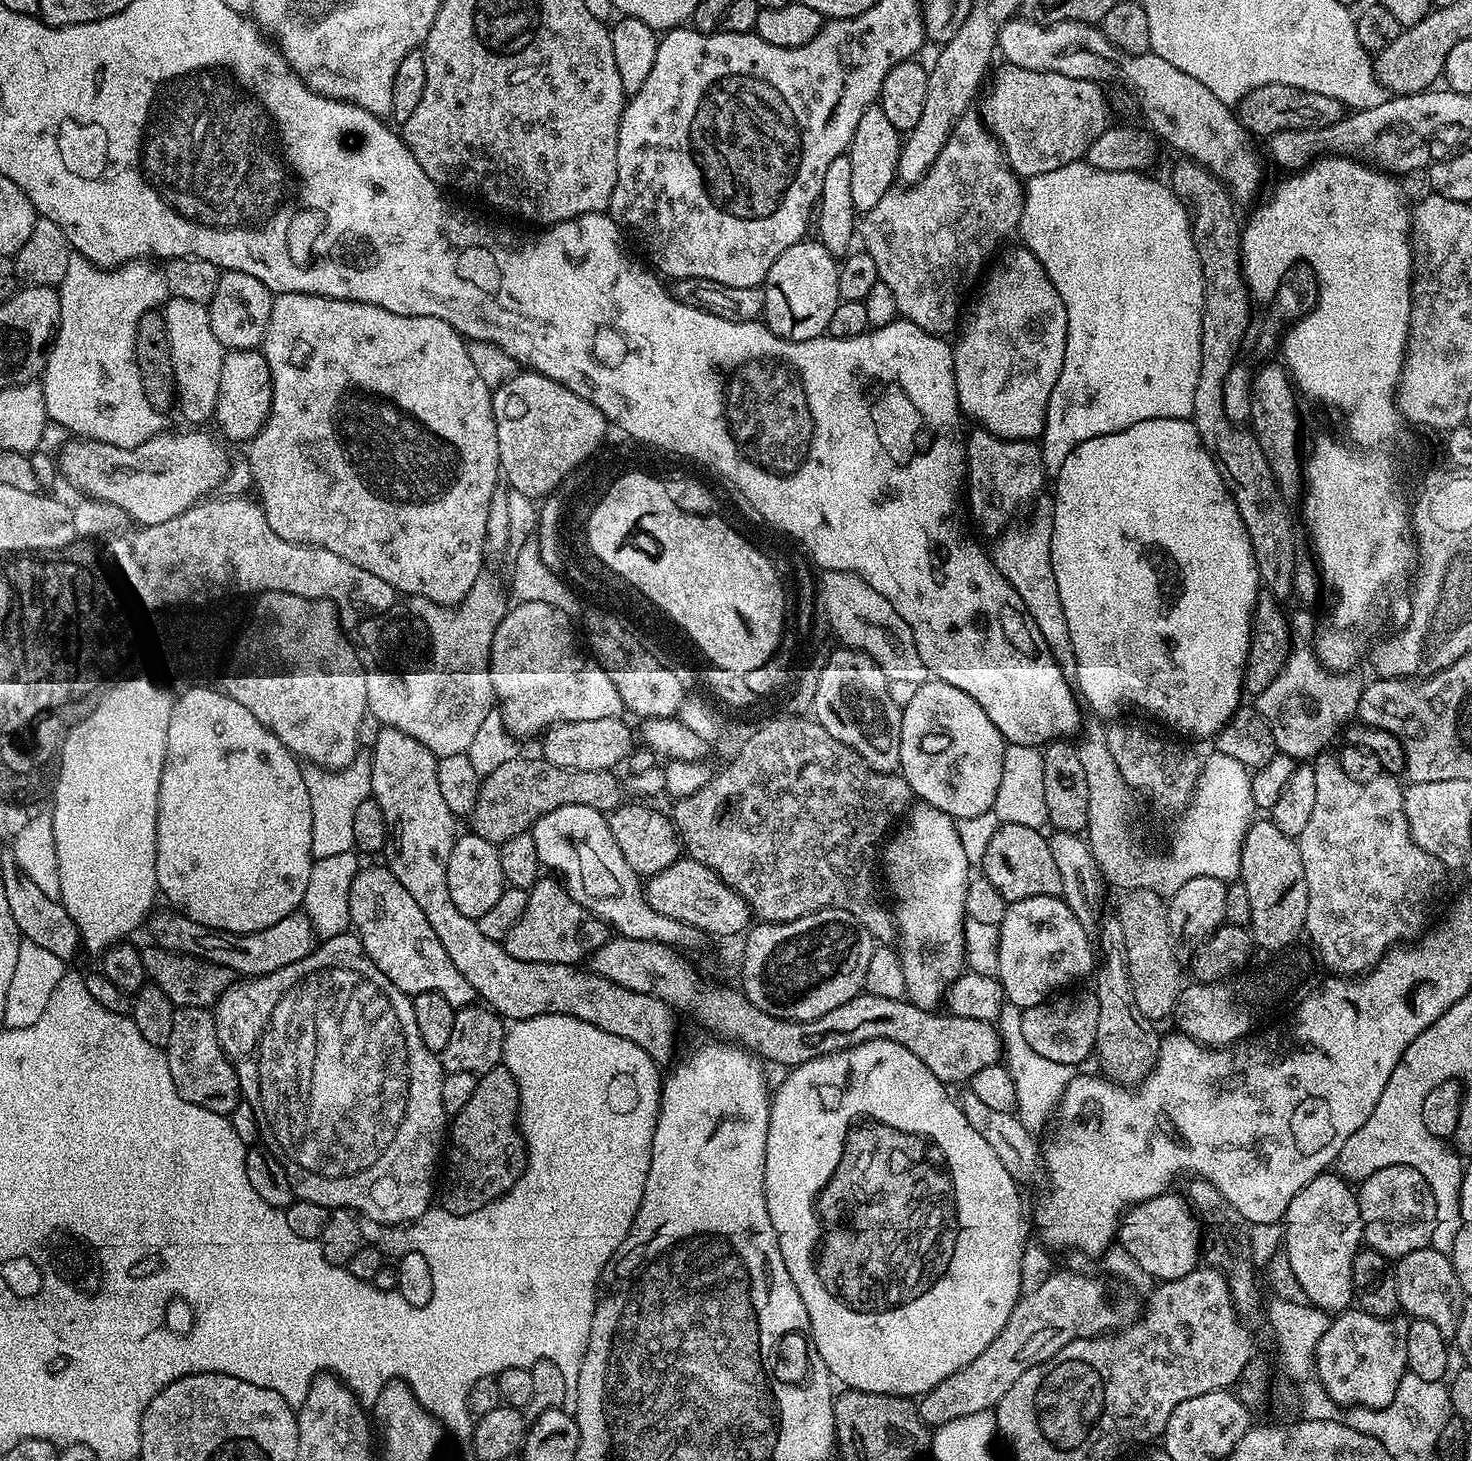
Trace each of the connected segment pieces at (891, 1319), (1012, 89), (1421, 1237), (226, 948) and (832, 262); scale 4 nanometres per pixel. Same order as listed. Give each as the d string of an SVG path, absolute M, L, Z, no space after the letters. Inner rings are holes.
M871 1040L841 1052L831 1052L829 1056L819 1056L805 1064L799 1064L797 1068L789 1071L788 1077L782 1081L780 1087L771 1093L768 1106L768 1134L766 1136L766 1170L764 1171L766 1210L770 1214L770 1220L776 1231L778 1246L782 1250L782 1258L786 1262L786 1270L790 1270L790 1278L794 1278L794 1286L798 1286L798 1294L802 1294L802 1302L810 1314L814 1346L818 1350L818 1354L822 1354L829 1372L839 1383L840 1380L844 1383L845 1389L909 1398L923 1396L925 1392L938 1386L938 1382L950 1378L950 1374L954 1374L958 1370L962 1370L962 1366L974 1362L974 1358L978 1358L978 1354L982 1354L982 1350L986 1350L986 1346L990 1346L990 1342L994 1342L994 1338L998 1338L1002 1326L1006 1326L1014 1306L1020 1301L1022 1295L1020 1271L1022 1270L1023 1250L1030 1243L1030 1237L1028 1237L1030 1224L1029 1221L1028 1224L1024 1221L1024 1204L1020 1201L1019 1192L1021 1189L1014 1178L1006 1172L1005 1167L1002 1166L1001 1158L998 1158L994 1150L990 1148L989 1143L974 1130L973 1126L970 1126L959 1103L948 1092L951 1091L941 1080L934 1078L934 1074L930 1074L930 1070L926 1070L925 1064L915 1054L910 1054L910 1050L906 1050L906 1046L898 1046L898 1042L890 1042L889 1040Z
M1004 66L984 102L984 116L1017 176L1041 176L1085 159L1088 147L1110 126L1108 100L1099 87L1094 80Z
M1401 1164L1371 1169L1364 1179L1359 1181L1358 1199L1360 1201L1360 1221L1364 1224L1363 1243L1378 1254L1395 1262L1401 1256L1414 1254L1414 1250L1422 1250L1431 1245L1436 1225L1434 1222L1434 1194L1430 1190L1426 1178L1422 1178L1422 1174L1418 1174L1418 1170Z
M300 910L282 918L282 922L274 922L274 926L266 926L266 930L257 932L214 932L186 918L181 912L167 911L157 911L151 917L151 939L157 945L166 951L180 952L182 955L197 956L198 959L211 963L220 963L229 967L240 978L255 978L270 974L274 970L282 970L282 966L290 966L290 962L298 962L309 956L314 947L312 924Z
M805 238L790 246L770 266L762 285L764 290L763 323L775 336L784 340L813 340L825 335L830 326L830 317L840 305L837 257L822 246L819 239Z

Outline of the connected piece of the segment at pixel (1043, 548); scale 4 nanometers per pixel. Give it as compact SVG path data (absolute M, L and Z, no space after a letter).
M1044 510L1037 520L1029 522L1025 528L1003 529L1004 537L996 544L994 559L998 570L1018 590L1028 611L1028 619L1042 630L1042 638L1048 649L1057 658L1072 656L1070 646L1070 626L1066 626L1066 614L1062 610L1062 598L1058 598L1058 582L1054 582L1054 566L1050 558L1050 538L1052 537L1052 513Z

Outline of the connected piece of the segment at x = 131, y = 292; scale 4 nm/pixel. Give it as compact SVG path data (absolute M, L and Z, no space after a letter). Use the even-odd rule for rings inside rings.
M72 254L70 256L66 276L62 278L58 285L58 291L60 293L60 322L56 330L56 335L49 347L48 361L42 373L46 410L48 411L48 419L53 425L61 424L62 427L69 428L72 431L69 433L75 434L77 437L87 440L97 440L103 444L118 446L119 448L137 448L142 442L161 435L165 431L165 417L161 413L156 412L154 406L150 406L150 402L146 402L146 394L144 393L142 378L140 377L138 362L136 361L136 327L142 318L142 314L159 309L170 295L163 271L159 267L156 269L152 264L155 263L134 260L127 264L107 268L97 267L91 261L87 260L85 256L79 254Z

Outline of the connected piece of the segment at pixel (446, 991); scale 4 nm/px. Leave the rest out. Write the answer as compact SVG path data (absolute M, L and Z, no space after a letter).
M387 866L361 867L350 886L350 924L360 937L364 953L398 990L409 994L437 992L457 1010L477 999L470 982L466 982L466 978L458 974L458 966L450 962L450 954L446 954L442 942L438 942L438 934L434 934L430 922L426 922L426 914L422 914L418 902L410 898L410 893Z

